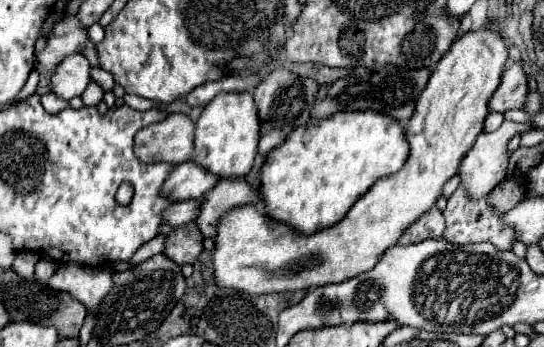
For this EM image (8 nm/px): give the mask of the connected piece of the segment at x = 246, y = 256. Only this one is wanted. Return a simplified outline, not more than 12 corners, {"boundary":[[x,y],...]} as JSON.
{"boundary":[[458,38],[406,164],[302,236],[256,204],[216,226],[214,284],[294,292],[374,268],[482,132],[506,42]]}

